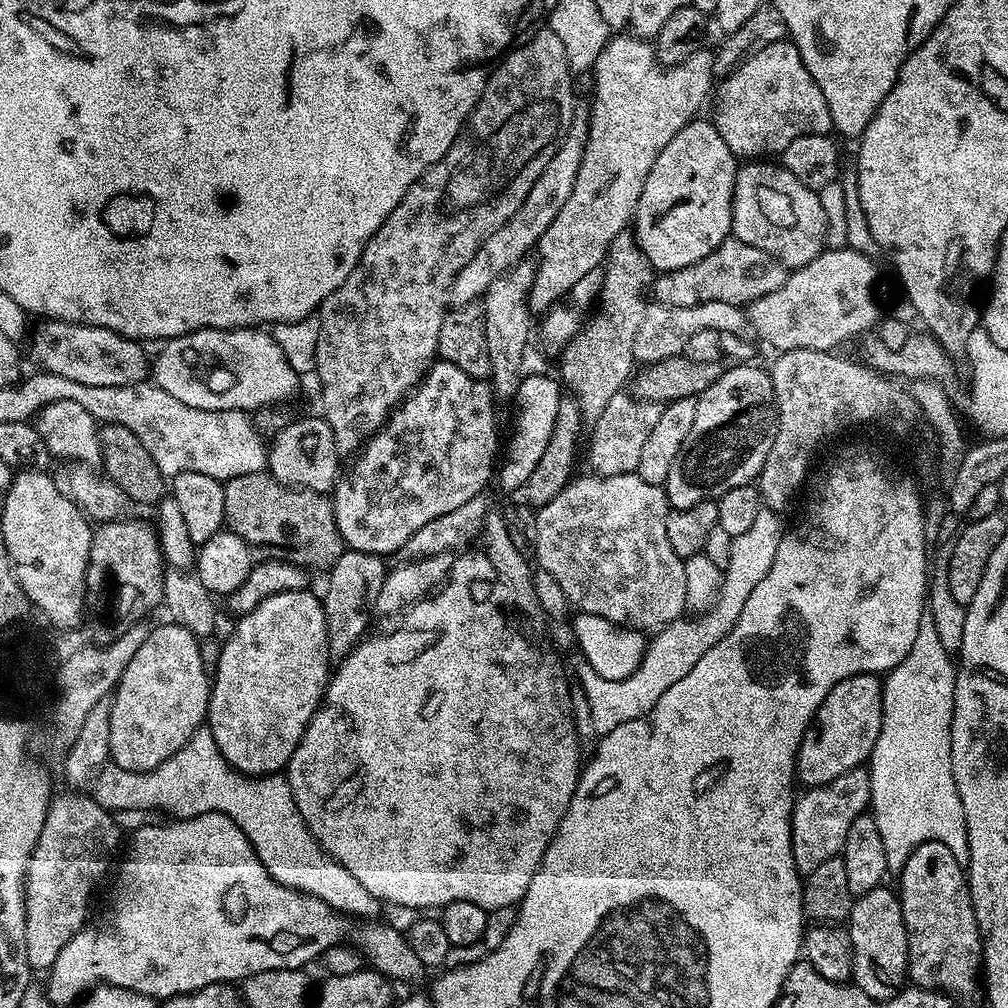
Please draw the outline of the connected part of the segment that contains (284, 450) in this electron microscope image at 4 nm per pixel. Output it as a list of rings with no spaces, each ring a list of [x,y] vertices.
[[[319,415],[308,416],[305,420],[293,419],[270,441],[267,471],[278,482],[292,488],[331,493],[342,471],[342,460],[334,442],[334,430],[330,430],[330,426]]]

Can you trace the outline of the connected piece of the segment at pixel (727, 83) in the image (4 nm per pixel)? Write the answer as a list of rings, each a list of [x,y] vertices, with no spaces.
[[[788,38],[758,50],[758,54],[723,77],[715,89],[711,108],[710,119],[718,134],[722,134],[722,142],[738,158],[776,158],[794,138],[826,136],[833,131],[830,106],[822,98],[818,82],[810,78],[802,54]]]

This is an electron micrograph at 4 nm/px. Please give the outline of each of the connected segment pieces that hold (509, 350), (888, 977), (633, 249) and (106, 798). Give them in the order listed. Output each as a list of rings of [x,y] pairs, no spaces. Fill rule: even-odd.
[[[528,258],[495,279],[482,297],[484,325],[486,326],[486,348],[490,355],[491,374],[488,377],[497,399],[513,399],[523,380],[521,372],[522,354],[530,346],[530,332],[534,330],[534,318],[529,310],[529,292],[536,277],[536,265]],[[533,320],[533,324],[532,324]]]
[[[881,886],[855,897],[846,927],[852,947],[851,983],[875,1000],[887,1002],[894,998],[908,980],[906,922],[902,922],[899,895],[888,886]]]
[[[625,230],[610,242],[602,265],[604,281],[600,284],[600,305],[596,313],[576,333],[576,337],[559,353],[559,379],[563,387],[576,399],[581,417],[594,422],[602,418],[602,410],[616,392],[625,391],[624,383],[634,376],[634,338],[650,303],[649,292],[654,284],[652,263],[642,254],[635,235]],[[648,292],[648,296],[647,296]],[[569,388],[569,389],[568,389]]]
[[[201,726],[196,733],[194,733],[191,738],[186,742],[186,746],[182,746],[182,750],[178,750],[178,754],[174,754],[170,758],[166,758],[166,762],[162,762],[162,766],[158,766],[154,770],[149,772],[131,772],[126,770],[122,766],[118,766],[114,763],[107,763],[103,768],[100,769],[96,774],[96,779],[92,781],[90,785],[90,795],[92,799],[97,800],[103,808],[107,808],[109,812],[113,814],[121,814],[120,812],[148,812],[151,808],[157,808],[160,812],[169,812],[169,817],[178,820],[188,820],[192,816],[201,816],[207,812],[221,812],[226,814],[239,828],[242,830],[242,834],[246,834],[246,838],[252,844],[252,848],[256,851],[256,856],[262,862],[262,866],[266,866],[266,870],[269,872],[274,879],[280,883],[282,886],[287,888],[293,888],[299,892],[304,892],[308,896],[316,896],[322,902],[326,902],[333,908],[334,911],[343,914],[345,917],[348,916],[360,916],[356,918],[372,918],[379,908],[382,908],[381,901],[374,898],[374,894],[370,894],[370,890],[366,890],[366,886],[362,886],[362,882],[358,882],[358,878],[354,878],[354,874],[350,874],[350,870],[346,870],[346,866],[342,866],[339,862],[333,858],[329,852],[324,851],[324,848],[318,841],[314,838],[312,831],[306,826],[306,822],[302,818],[302,814],[298,810],[298,806],[294,802],[292,797],[292,791],[288,785],[287,779],[283,775],[277,774],[275,776],[247,776],[241,772],[237,772],[235,768],[224,760],[224,756],[218,750],[218,746],[214,742],[212,737],[212,731],[206,726]]]

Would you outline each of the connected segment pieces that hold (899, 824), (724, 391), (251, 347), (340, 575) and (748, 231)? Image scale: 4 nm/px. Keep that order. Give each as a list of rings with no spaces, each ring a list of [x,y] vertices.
[[[926,610],[920,619],[914,646],[910,646],[910,654],[906,654],[906,658],[902,658],[902,662],[898,662],[898,666],[894,666],[882,680],[882,728],[878,730],[878,742],[874,742],[866,771],[872,791],[870,815],[878,826],[878,834],[882,834],[886,866],[892,874],[903,870],[906,858],[910,858],[919,844],[931,840],[947,846],[960,864],[968,863],[966,814],[962,814],[962,798],[958,798],[958,786],[954,786],[954,770],[950,762],[956,670],[953,653],[952,656],[948,653],[948,648],[936,629],[932,612]]]
[[[740,362],[732,366],[729,372],[728,369],[721,371],[718,382],[714,382],[714,386],[698,397],[694,426],[690,426],[684,449],[678,458],[674,458],[674,466],[670,466],[668,479],[662,485],[673,509],[686,510],[690,506],[698,506],[698,502],[717,501],[722,494],[726,494],[726,490],[734,490],[734,486],[746,486],[759,477],[766,462],[766,454],[770,454],[770,446],[774,446],[778,413],[771,375],[756,366],[752,362]]]
[[[203,328],[185,336],[175,336],[163,345],[151,361],[150,376],[157,388],[165,388],[178,402],[202,410],[238,410],[249,414],[290,400],[300,388],[301,377],[291,368],[273,333],[260,328]]]
[[[346,550],[338,558],[338,562],[334,562],[332,568],[327,569],[328,585],[322,591],[322,603],[324,606],[324,617],[326,618],[326,642],[328,643],[329,661],[339,662],[345,660],[351,652],[365,639],[366,633],[369,631],[368,623],[374,617],[374,609],[378,594],[382,594],[382,586],[384,585],[384,577],[386,575],[385,557],[375,556],[369,552],[354,552]]]
[[[744,162],[739,165],[736,173],[732,236],[750,246],[758,246],[758,250],[766,250],[766,254],[773,256],[789,270],[804,268],[825,251],[828,242],[826,210],[822,210],[819,195],[813,189],[802,186],[802,182],[798,182],[798,178],[794,178],[794,174],[790,174],[790,170],[786,170],[779,163]]]

